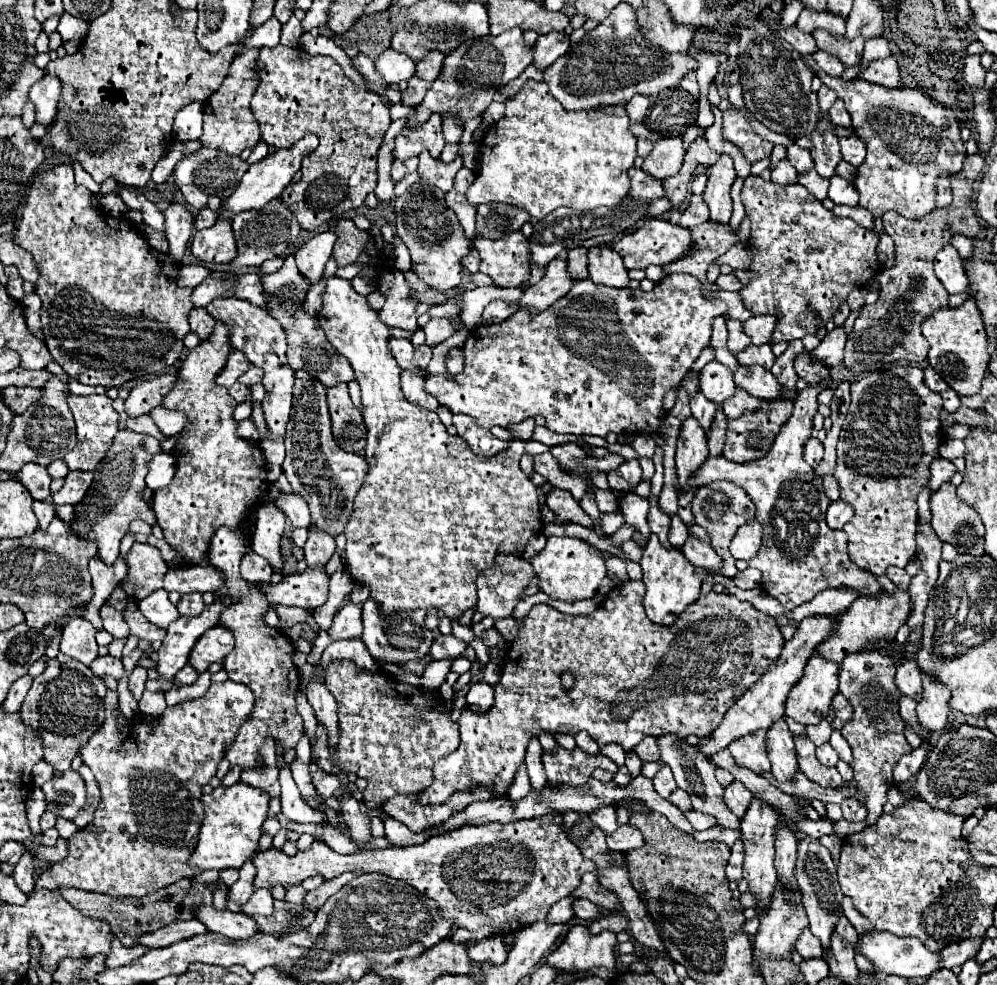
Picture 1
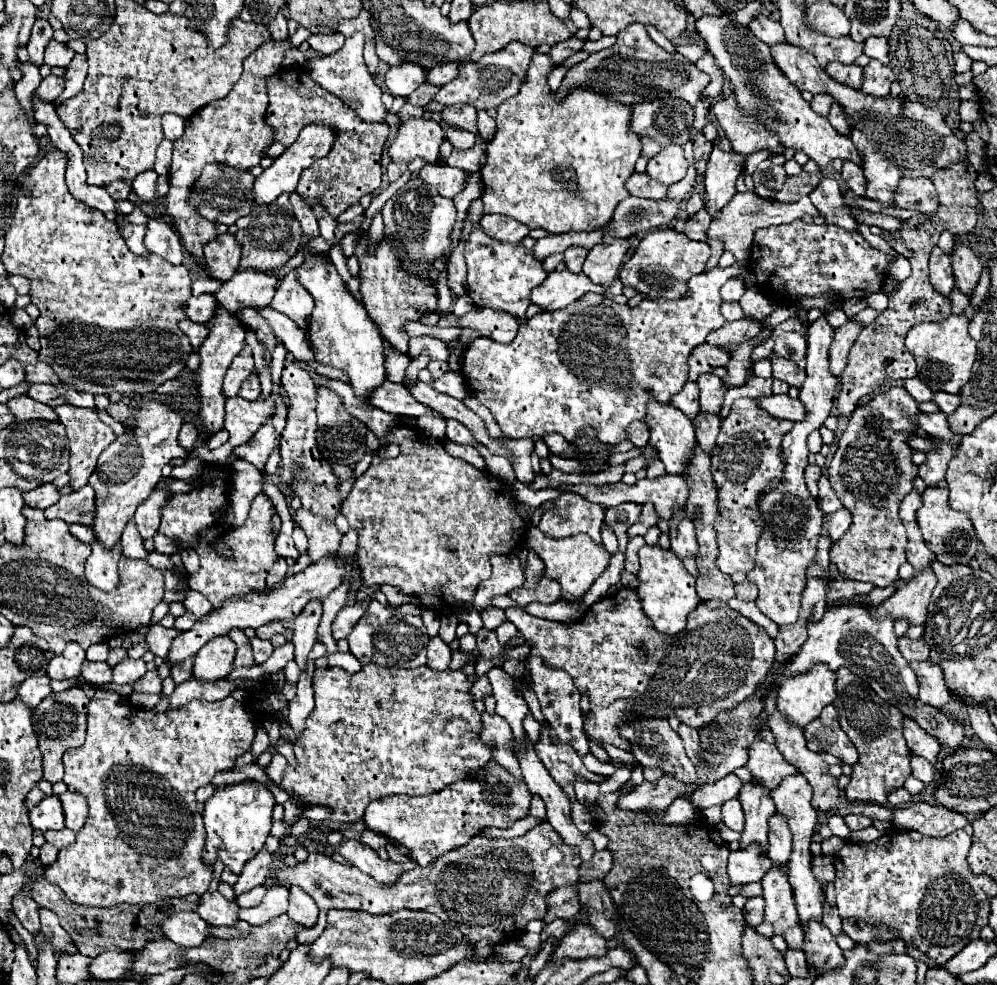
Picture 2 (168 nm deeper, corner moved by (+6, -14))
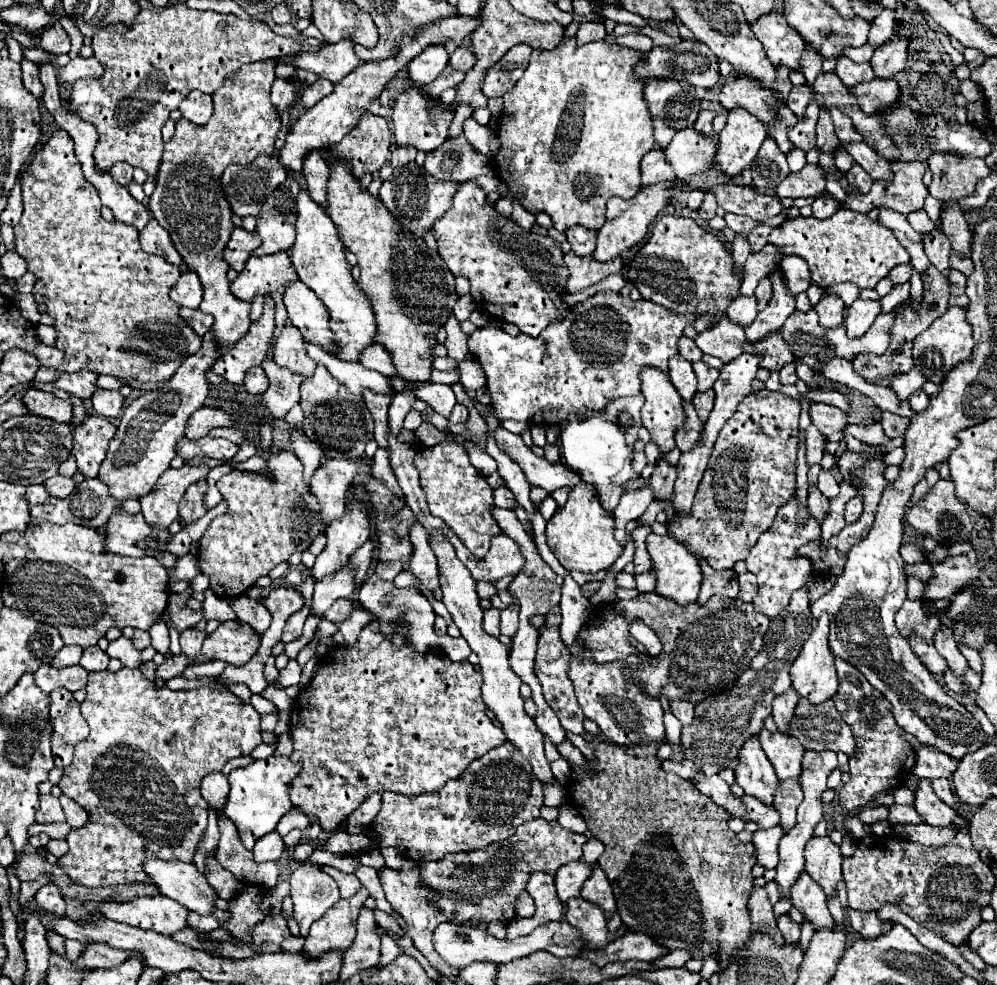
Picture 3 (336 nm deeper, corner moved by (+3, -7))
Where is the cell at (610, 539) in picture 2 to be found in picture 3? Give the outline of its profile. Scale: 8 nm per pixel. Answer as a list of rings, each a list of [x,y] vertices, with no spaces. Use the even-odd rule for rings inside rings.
[[[589,415],[583,421],[571,419],[567,425],[561,427],[559,449],[561,449],[563,463],[569,469],[583,473],[583,481],[591,481],[591,485],[599,485],[601,505],[603,505],[605,513],[611,515],[623,493],[623,481],[637,477],[629,463],[631,449],[625,445],[623,431],[615,423],[605,421],[601,415]]]

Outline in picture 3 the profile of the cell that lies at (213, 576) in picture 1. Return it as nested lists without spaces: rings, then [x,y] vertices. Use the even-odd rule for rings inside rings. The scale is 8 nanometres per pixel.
[[[279,449],[265,455],[265,461],[273,479],[235,469],[217,481],[217,489],[229,503],[229,511],[213,519],[199,539],[201,573],[209,577],[209,589],[225,599],[245,595],[259,577],[269,575],[275,565],[287,561],[297,551],[297,543],[305,551],[323,533],[319,529],[319,505],[315,505],[315,497],[311,497],[303,481],[303,465],[297,455],[291,449]]]

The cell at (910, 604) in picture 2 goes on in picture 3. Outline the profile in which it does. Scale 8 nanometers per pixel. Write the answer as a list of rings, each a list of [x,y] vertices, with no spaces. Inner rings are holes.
[[[965,555],[959,557],[947,557],[945,561],[933,563],[935,575],[925,583],[925,595],[931,601],[947,599],[955,589],[961,589],[961,585],[969,585],[979,577],[981,565],[971,565]]]

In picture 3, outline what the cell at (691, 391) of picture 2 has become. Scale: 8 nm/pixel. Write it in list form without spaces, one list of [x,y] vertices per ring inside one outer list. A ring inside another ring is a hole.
[[[673,357],[669,377],[671,377],[671,383],[675,385],[675,389],[679,391],[679,395],[683,397],[683,401],[691,401],[695,397],[697,377],[695,377],[695,371],[689,361],[685,361],[683,357]]]

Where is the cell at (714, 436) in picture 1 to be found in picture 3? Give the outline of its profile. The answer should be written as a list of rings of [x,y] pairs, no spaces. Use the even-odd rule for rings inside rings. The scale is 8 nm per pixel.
[[[709,389],[707,393],[697,393],[697,395],[693,397],[693,405],[695,405],[695,409],[697,409],[699,419],[701,419],[701,421],[707,421],[709,415],[711,415],[711,409],[713,409],[713,405],[715,405],[715,393],[713,393],[713,389]]]

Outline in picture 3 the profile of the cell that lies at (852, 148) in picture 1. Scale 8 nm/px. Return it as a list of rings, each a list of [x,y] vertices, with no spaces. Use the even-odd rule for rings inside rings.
[[[857,163],[847,171],[847,181],[849,181],[855,189],[859,189],[859,193],[869,193],[869,189],[871,189],[871,185],[873,185],[871,175],[869,175],[861,165],[857,165]]]

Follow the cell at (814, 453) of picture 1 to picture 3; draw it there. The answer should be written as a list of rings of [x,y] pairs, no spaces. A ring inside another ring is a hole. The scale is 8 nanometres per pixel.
[[[809,485],[807,507],[811,509],[811,515],[821,521],[825,517],[825,513],[827,513],[827,505],[829,505],[829,499],[819,491],[819,487],[817,485]]]

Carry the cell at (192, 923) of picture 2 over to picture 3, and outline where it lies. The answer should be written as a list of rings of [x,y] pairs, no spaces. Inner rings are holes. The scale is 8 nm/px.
[[[157,895],[157,897],[137,897],[123,903],[101,903],[99,909],[111,921],[119,921],[139,929],[151,929],[163,935],[175,935],[187,927],[189,909],[177,901]]]

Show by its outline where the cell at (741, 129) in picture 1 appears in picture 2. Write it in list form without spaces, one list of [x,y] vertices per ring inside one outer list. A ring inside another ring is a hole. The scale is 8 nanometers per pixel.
[[[734,94],[718,100],[712,106],[712,112],[716,116],[716,122],[726,132],[732,148],[744,156],[750,156],[762,148],[776,148],[780,144],[780,140],[776,140],[776,136],[772,136],[772,132],[766,128],[760,128],[752,116],[742,114]]]

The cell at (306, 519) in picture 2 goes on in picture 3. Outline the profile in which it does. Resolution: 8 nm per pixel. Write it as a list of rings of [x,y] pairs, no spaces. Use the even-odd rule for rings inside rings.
[[[327,459],[311,477],[311,495],[317,497],[321,505],[321,523],[329,527],[333,519],[345,515],[345,493],[353,483],[357,467],[353,461]]]

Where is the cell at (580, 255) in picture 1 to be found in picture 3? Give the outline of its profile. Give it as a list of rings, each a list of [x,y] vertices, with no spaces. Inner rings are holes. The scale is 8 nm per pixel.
[[[571,227],[567,229],[567,239],[571,243],[573,253],[579,257],[587,257],[595,251],[595,231],[583,227]]]

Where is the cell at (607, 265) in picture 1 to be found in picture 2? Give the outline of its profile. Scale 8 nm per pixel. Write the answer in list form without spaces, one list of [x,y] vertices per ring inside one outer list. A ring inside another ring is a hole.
[[[610,224],[604,226],[604,234],[606,234],[604,240],[588,252],[588,258],[584,262],[584,274],[592,282],[602,284],[604,288],[608,288],[616,280],[616,274],[630,250],[628,238],[626,240],[612,238],[608,230],[610,230]]]

